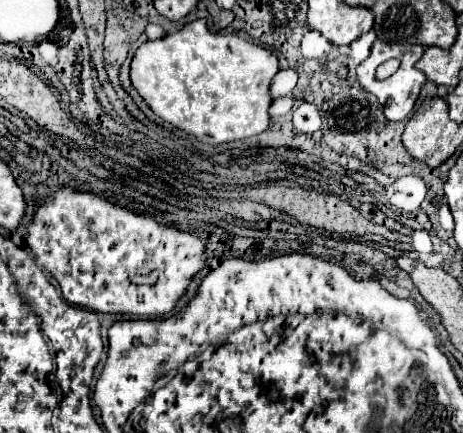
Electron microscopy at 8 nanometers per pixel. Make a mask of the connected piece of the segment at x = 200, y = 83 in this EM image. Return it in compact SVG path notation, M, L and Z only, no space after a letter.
M205 19L157 41L145 41L131 59L131 83L165 123L207 145L221 145L263 133L269 127L269 85L279 71L277 57L239 37L209 31Z

